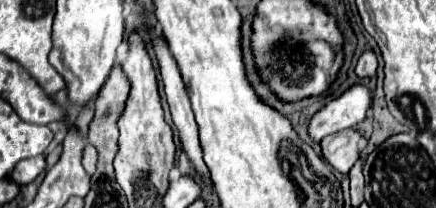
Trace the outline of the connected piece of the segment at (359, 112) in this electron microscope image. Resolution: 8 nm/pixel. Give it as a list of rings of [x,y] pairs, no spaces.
[[[356,83],[346,89],[338,99],[332,99],[326,107],[312,115],[308,123],[308,135],[312,141],[322,141],[326,135],[334,135],[342,129],[354,127],[364,121],[370,105],[368,87]]]

